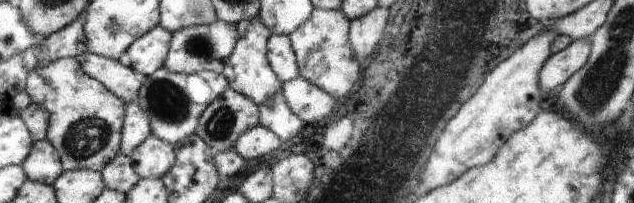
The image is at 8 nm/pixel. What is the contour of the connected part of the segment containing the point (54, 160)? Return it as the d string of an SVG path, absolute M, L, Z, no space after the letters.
M48 139L34 144L33 152L23 166L26 173L29 174L29 179L49 183L50 185L55 185L56 180L62 177L66 171L60 153L57 151L56 146Z

